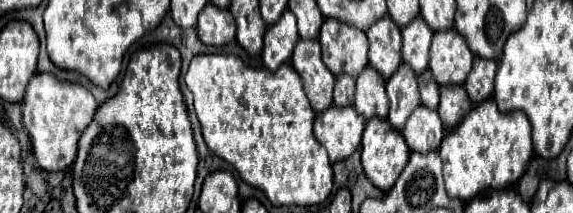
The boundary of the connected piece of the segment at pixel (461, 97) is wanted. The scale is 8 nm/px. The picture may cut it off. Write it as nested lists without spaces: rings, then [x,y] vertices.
[[[445,85],[441,87],[441,103],[439,103],[439,115],[445,127],[453,129],[459,125],[459,121],[471,111],[471,101],[467,97],[467,91],[459,85]]]

